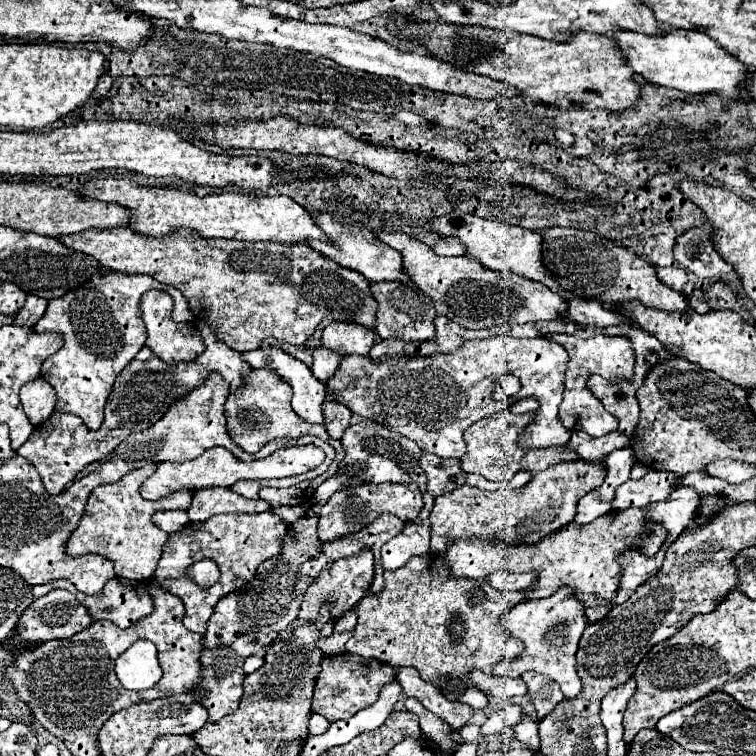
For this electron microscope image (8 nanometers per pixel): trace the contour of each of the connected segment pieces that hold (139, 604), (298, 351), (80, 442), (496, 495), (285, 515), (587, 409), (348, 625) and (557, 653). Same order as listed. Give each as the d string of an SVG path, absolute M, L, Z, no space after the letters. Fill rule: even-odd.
M111 578L107 580L105 588L101 594L95 594L95 596L89 596L89 594L83 594L79 592L71 582L67 580L55 580L55 582L49 582L49 584L39 584L39 586L33 586L33 596L35 598L41 598L43 594L55 590L55 588L65 588L69 592L73 592L79 602L83 602L87 608L89 608L89 614L93 616L93 620L111 620L113 624L117 624L119 628L127 628L131 626L133 622L137 622L139 618L147 616L153 612L153 600L151 600L151 594L149 594L149 582L143 580L143 582L131 582L131 580L125 580L125 578Z
M323 320L323 322L317 326L315 334L313 334L305 344L301 344L301 346L291 346L291 344L287 344L287 342L279 342L279 340L275 340L275 338L267 338L261 346L277 346L277 348L281 348L283 352L291 354L293 358L305 362L305 364L311 368L311 364L313 364L313 356L311 356L311 354L321 346L321 332L323 332L323 328L325 328L329 322L331 322L331 320Z
M199 322L199 330L205 338L207 348L203 356L199 356L197 362L191 362L191 364L169 366L163 360L155 358L155 354L149 348L143 348L117 376L113 384L113 392L105 404L105 420L99 430L87 430L87 426L79 416L63 414L57 410L49 416L49 420L41 422L33 430L33 436L19 448L19 454L33 462L49 494L61 494L65 486L73 482L73 478L87 464L107 458L129 434L141 432L153 426L177 398L197 388L209 372L219 372L229 382L231 390L237 390L243 384L243 376L253 368L247 366L247 362L243 362L239 352L231 350L227 344L217 340L205 322Z
M563 462L535 474L523 488L517 490L479 490L461 486L451 494L435 498L431 510L431 550L445 552L449 538L499 538L513 544L535 544L547 534L571 522L577 514L577 502L587 492L599 488L607 476L605 464L593 462Z
M277 506L277 508L271 508L271 512L279 514L283 520L287 520L287 526L289 526L291 522L299 520L307 512L307 508L303 508L303 506Z
M547 334L549 340L553 342L559 342L567 352L569 352L569 366L567 366L567 374L565 374L565 398L563 398L563 404L559 408L559 420L561 424L571 430L571 432L577 432L573 430L579 422L579 430L587 432L589 436L605 436L613 430L619 428L619 420L609 414L603 404L589 392L587 388L587 380L591 374L599 374L599 376L605 376L605 378L621 378L621 376L631 376L631 368L635 364L635 358L633 358L633 350L631 350L631 342L627 342L627 338L609 338L609 336L593 336L593 338L575 338L575 336L569 336L569 334Z
M354 606L351 610L347 611L340 619L334 624L334 631L336 632L346 632L354 630L357 624L357 614L356 614L356 606Z
M559 590L551 598L543 598L539 602L521 602L501 620L501 624L505 626L507 634L521 640L525 648L519 656L511 660L501 660L493 668L495 674L517 678L527 670L535 670L555 680L567 700L579 696L583 684L575 670L575 652L579 638L587 628L587 620L583 618L583 608L579 608L579 600L571 598L571 590Z

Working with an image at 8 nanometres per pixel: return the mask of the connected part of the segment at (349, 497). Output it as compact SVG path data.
M359 484L347 490L335 492L329 502L319 512L319 538L327 542L329 538L341 538L361 530L363 526L371 524L379 514L391 512L397 514L403 522L411 522L423 508L421 490L415 484Z

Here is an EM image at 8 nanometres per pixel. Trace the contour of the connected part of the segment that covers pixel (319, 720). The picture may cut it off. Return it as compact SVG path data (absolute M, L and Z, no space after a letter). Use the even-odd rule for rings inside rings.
M311 714L309 718L309 736L317 736L317 734L325 734L329 728L329 722L323 716Z

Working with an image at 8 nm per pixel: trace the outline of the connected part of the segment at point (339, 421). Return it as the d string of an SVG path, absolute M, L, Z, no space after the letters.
M327 400L323 404L323 416L325 416L325 428L327 434L335 440L341 440L345 430L349 428L351 422L351 410L347 410L347 406L341 406L333 400Z

